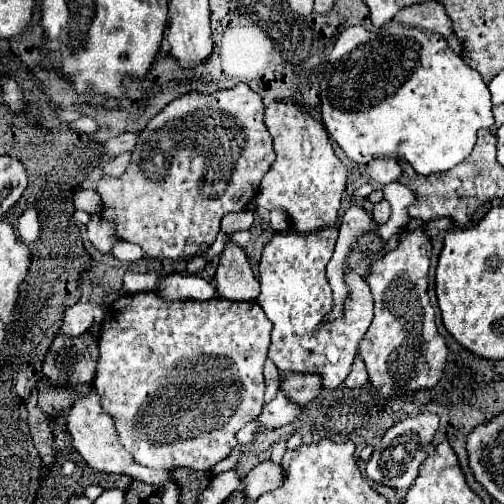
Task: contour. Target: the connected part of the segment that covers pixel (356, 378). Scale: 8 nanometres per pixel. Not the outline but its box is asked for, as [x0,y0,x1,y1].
[344,355,368,387]

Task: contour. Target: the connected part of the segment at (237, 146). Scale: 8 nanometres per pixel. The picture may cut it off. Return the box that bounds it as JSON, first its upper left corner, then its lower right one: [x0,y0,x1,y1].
[98,83,276,259]

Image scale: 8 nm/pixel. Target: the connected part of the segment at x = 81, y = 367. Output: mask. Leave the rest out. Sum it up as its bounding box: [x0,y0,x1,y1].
[44,335,98,387]

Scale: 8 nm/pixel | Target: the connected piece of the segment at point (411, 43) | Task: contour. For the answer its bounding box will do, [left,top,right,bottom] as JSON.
[320,21,494,175]

